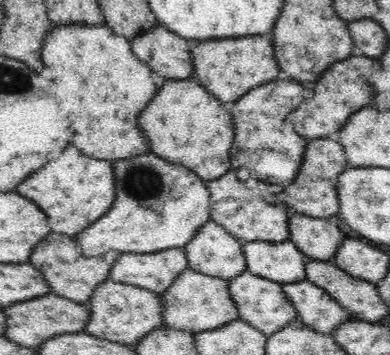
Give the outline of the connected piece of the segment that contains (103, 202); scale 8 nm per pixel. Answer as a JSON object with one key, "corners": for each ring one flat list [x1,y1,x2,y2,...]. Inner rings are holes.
{"corners":[[70,143,58,159,34,171,18,185,16,191,36,203,48,215,48,223,54,233,76,235,94,220,106,215,106,211,112,207,115,198,112,164,108,160,86,157]]}

